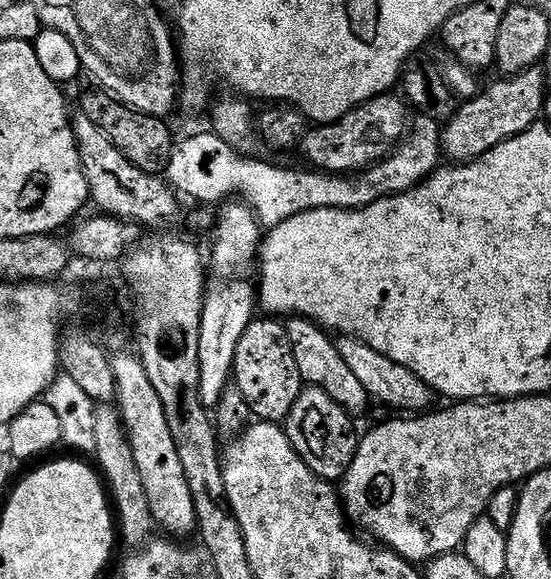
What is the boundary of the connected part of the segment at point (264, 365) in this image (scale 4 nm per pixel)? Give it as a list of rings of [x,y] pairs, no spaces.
[[[272,316],[257,317],[238,343],[234,386],[248,403],[251,413],[266,422],[283,423],[294,408],[302,389],[300,369],[292,351],[288,327]]]

